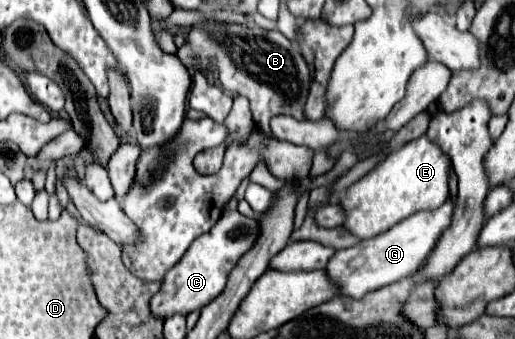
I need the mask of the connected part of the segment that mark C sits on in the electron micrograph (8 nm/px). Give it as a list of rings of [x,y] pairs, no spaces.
[[[225,209],[223,217],[217,221],[215,229],[211,229],[211,233],[207,233],[203,237],[197,237],[195,245],[191,245],[191,249],[187,249],[187,253],[181,257],[179,265],[175,265],[173,269],[169,269],[165,273],[161,289],[151,297],[151,303],[149,303],[151,313],[159,319],[167,319],[173,313],[187,315],[195,309],[205,307],[209,301],[213,301],[223,291],[229,271],[235,267],[239,257],[247,249],[251,249],[257,235],[259,235],[257,217],[249,219],[237,211]]]

